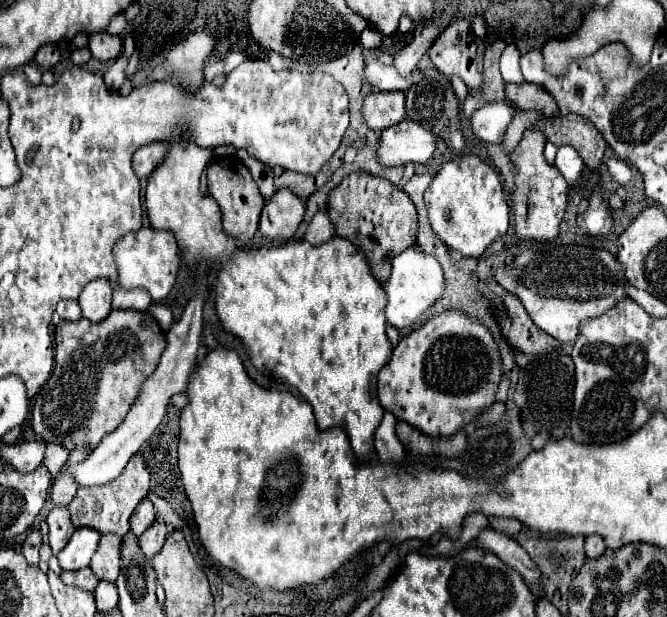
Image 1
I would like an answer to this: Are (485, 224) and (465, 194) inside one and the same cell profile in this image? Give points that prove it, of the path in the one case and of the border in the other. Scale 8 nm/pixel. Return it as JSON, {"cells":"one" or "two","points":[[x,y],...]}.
{"cells":"one","points":[[480,209]]}

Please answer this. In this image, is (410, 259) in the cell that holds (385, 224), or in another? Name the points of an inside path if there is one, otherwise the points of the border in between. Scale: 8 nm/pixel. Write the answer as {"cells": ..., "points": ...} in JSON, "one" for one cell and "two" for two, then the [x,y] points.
{"cells":"two","points":[[382,283],[386,281],[386,278],[389,278],[391,259],[395,257],[395,255],[402,253],[402,250],[415,246]]}

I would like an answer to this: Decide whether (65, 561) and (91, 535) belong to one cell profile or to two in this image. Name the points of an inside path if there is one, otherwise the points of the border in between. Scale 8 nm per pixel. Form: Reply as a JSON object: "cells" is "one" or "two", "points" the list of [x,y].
{"cells":"one","points":[[87,538]]}

